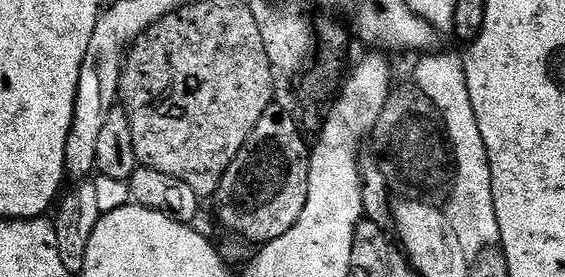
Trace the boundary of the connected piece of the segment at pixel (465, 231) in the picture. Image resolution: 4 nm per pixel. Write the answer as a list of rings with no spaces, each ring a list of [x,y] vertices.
[[[428,54],[416,68],[415,87],[436,107],[440,114],[440,123],[444,126],[444,135],[452,149],[454,161],[454,179],[452,195],[446,201],[446,219],[448,231],[462,254],[475,258],[488,248],[500,243],[498,214],[494,214],[494,194],[490,178],[490,162],[486,146],[482,142],[482,130],[478,130],[478,118],[474,118],[474,106],[470,106],[470,94],[466,90],[464,65],[452,56]]]

